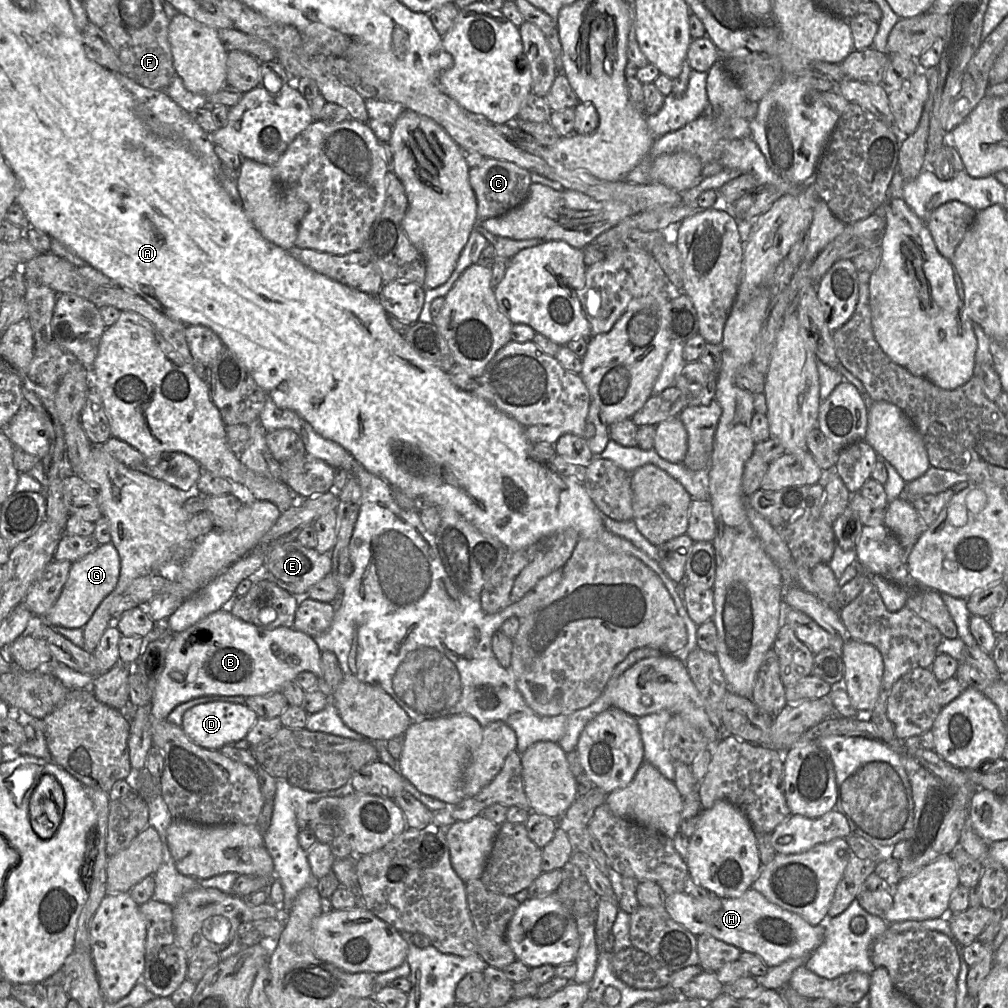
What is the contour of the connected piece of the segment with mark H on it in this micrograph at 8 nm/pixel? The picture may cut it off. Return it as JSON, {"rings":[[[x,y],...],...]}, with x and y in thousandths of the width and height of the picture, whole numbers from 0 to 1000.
{"rings":[[[742,882],[731,891],[715,891],[706,886],[691,892],[679,885],[660,891],[665,910],[687,927],[703,927],[735,943],[753,948],[762,959],[771,958],[786,950],[804,948],[816,935],[818,920],[806,919],[794,908],[761,893],[755,886]]]}

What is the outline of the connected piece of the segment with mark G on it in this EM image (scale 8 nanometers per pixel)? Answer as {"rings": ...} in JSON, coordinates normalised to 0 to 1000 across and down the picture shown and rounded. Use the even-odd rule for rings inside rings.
{"rings":[[[108,538],[72,558],[65,578],[54,601],[42,612],[50,621],[82,623],[101,596],[116,581],[120,558],[116,545]]]}

